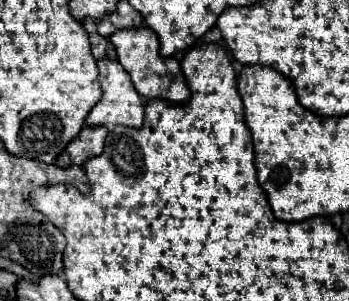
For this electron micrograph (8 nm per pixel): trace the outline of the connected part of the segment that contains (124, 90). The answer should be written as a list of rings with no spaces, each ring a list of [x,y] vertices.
[[[100,59],[98,61],[98,69],[100,69],[100,85],[104,91],[102,101],[88,113],[86,117],[86,125],[88,127],[116,127],[116,125],[124,125],[124,127],[132,127],[132,129],[140,129],[142,121],[144,121],[144,99],[140,97],[140,93],[134,89],[130,75],[124,71],[124,67],[118,61],[112,59]]]

